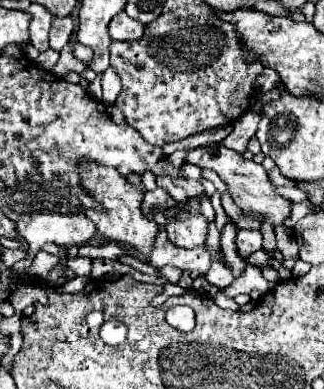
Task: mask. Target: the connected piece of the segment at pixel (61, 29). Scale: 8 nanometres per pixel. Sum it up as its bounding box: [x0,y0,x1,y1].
[50,17,74,51]

